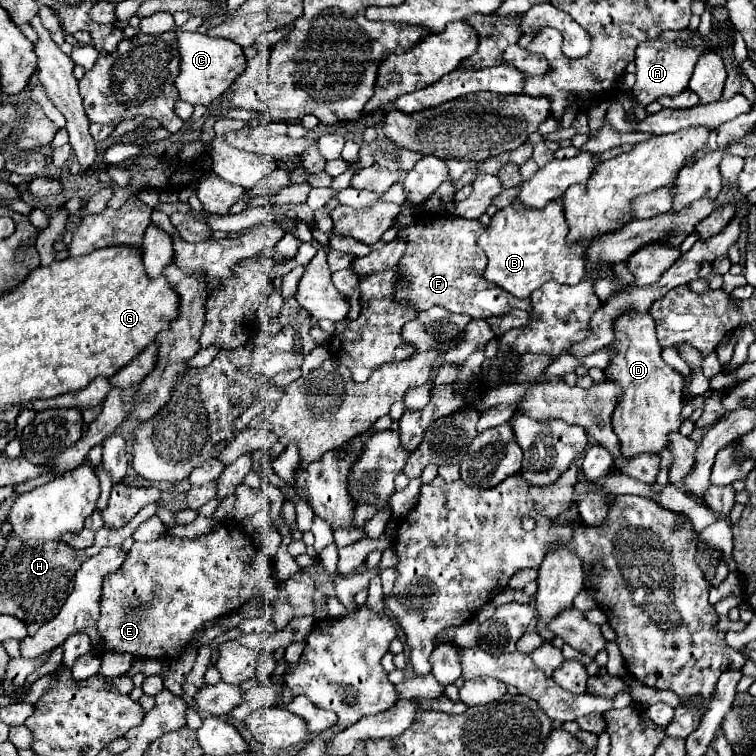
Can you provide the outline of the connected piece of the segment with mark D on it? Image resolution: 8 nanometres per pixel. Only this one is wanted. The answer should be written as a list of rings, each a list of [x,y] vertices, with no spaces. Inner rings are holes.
[[[627,314],[615,322],[617,354],[605,368],[605,376],[623,386],[619,404],[613,412],[613,430],[619,438],[623,458],[635,458],[643,452],[659,454],[669,444],[669,434],[679,432],[683,408],[683,378],[661,358],[661,346],[655,336],[655,322],[649,314]]]

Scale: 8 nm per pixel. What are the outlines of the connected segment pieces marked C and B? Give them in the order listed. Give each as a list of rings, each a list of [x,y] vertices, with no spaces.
[[[175,30],[177,44],[179,44],[179,56],[181,56],[181,72],[175,78],[175,86],[179,90],[181,100],[189,104],[205,104],[209,106],[215,98],[219,98],[245,70],[245,54],[239,44],[227,40],[227,38],[213,38],[199,32],[185,32]]]
[[[515,200],[491,218],[491,224],[477,240],[479,248],[483,248],[489,258],[483,272],[485,278],[517,298],[529,298],[533,290],[549,280],[557,280],[561,284],[581,282],[585,276],[585,246],[581,242],[567,244],[567,232],[569,226],[561,202],[553,200],[539,210]]]

